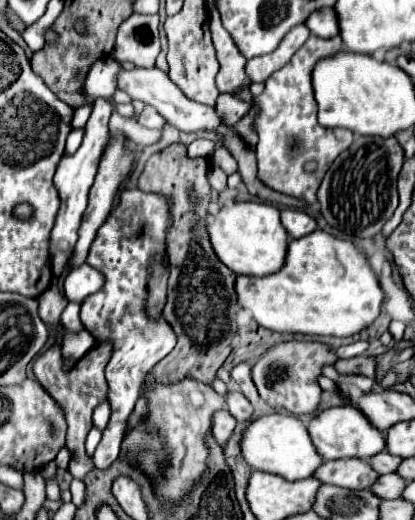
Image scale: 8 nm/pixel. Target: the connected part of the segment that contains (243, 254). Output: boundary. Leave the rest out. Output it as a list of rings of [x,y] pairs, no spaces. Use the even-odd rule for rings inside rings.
[[[236,202],[222,206],[208,220],[208,238],[218,254],[218,260],[236,274],[266,276],[278,272],[286,258],[288,234],[280,224],[280,210],[264,202]]]

